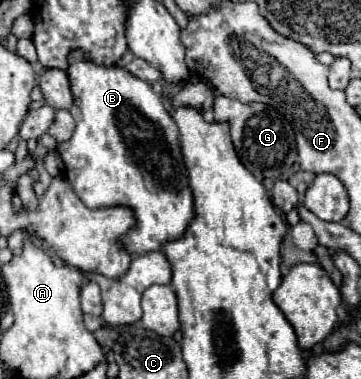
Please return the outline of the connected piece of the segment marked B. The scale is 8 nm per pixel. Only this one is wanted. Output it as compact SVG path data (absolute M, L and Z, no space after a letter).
M82 52L70 54L68 76L74 94L70 114L76 120L76 130L74 136L68 142L58 144L56 150L64 162L64 176L72 184L76 196L90 208L126 206L134 212L134 226L120 238L122 248L132 256L160 250L166 242L182 238L186 226L194 220L194 196L178 142L178 126L166 110L162 96L156 94L148 82L120 68L120 64L98 66L88 62Z

